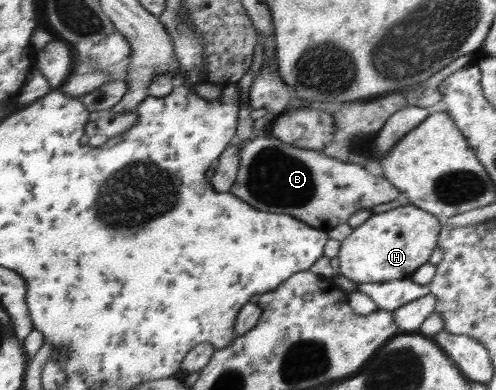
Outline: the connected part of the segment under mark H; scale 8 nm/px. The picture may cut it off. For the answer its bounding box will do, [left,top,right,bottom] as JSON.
[339,204,442,283]

